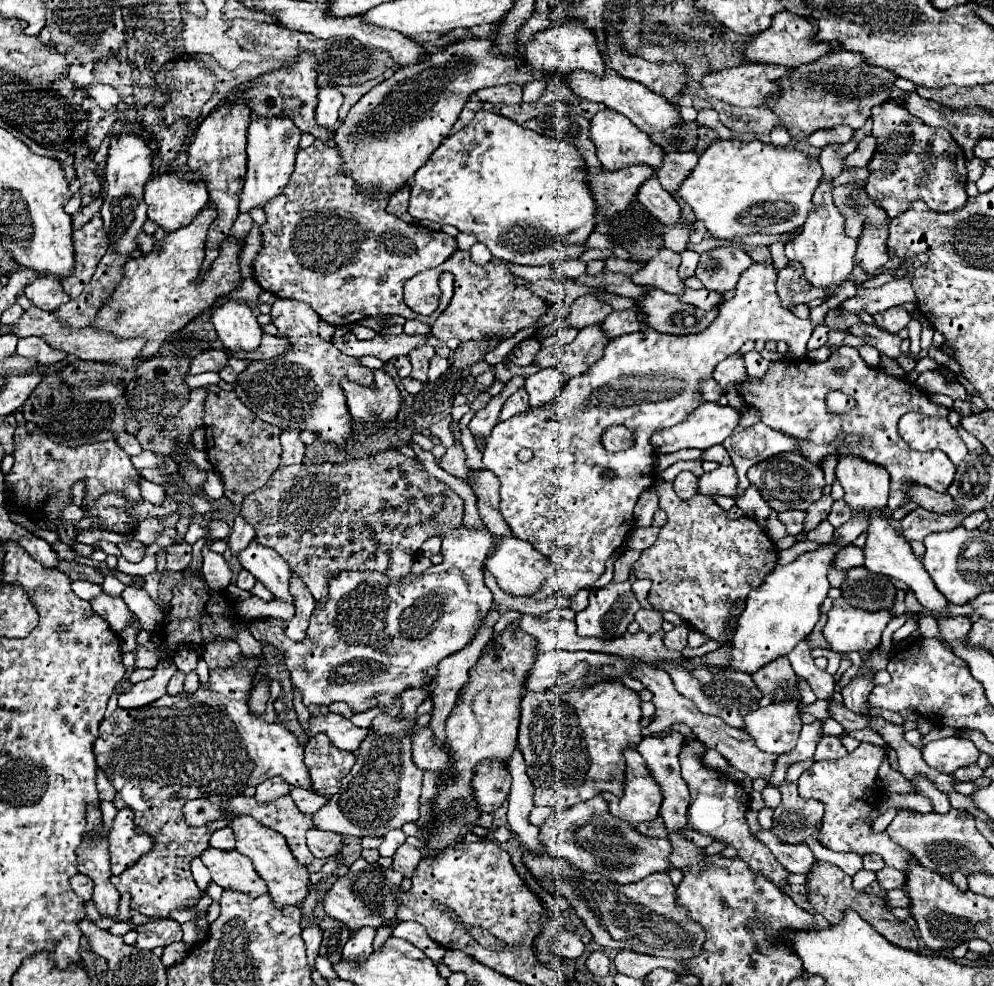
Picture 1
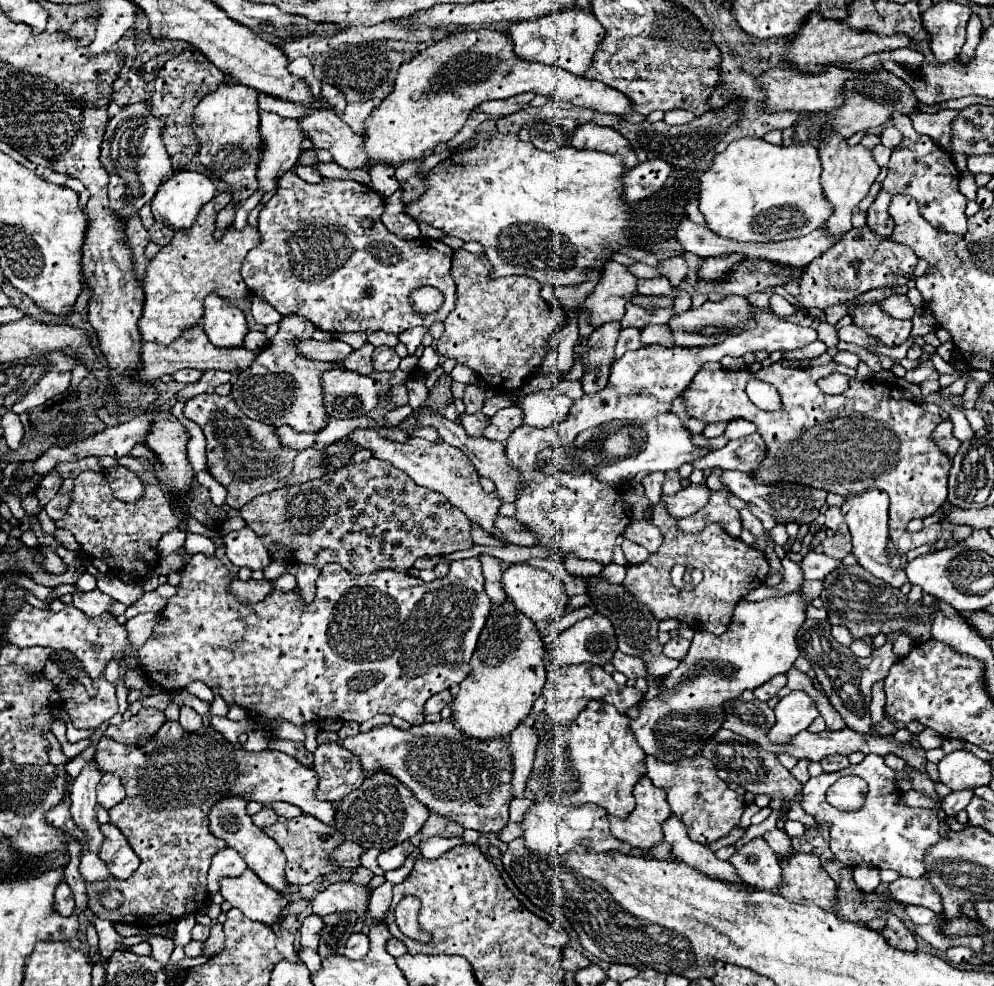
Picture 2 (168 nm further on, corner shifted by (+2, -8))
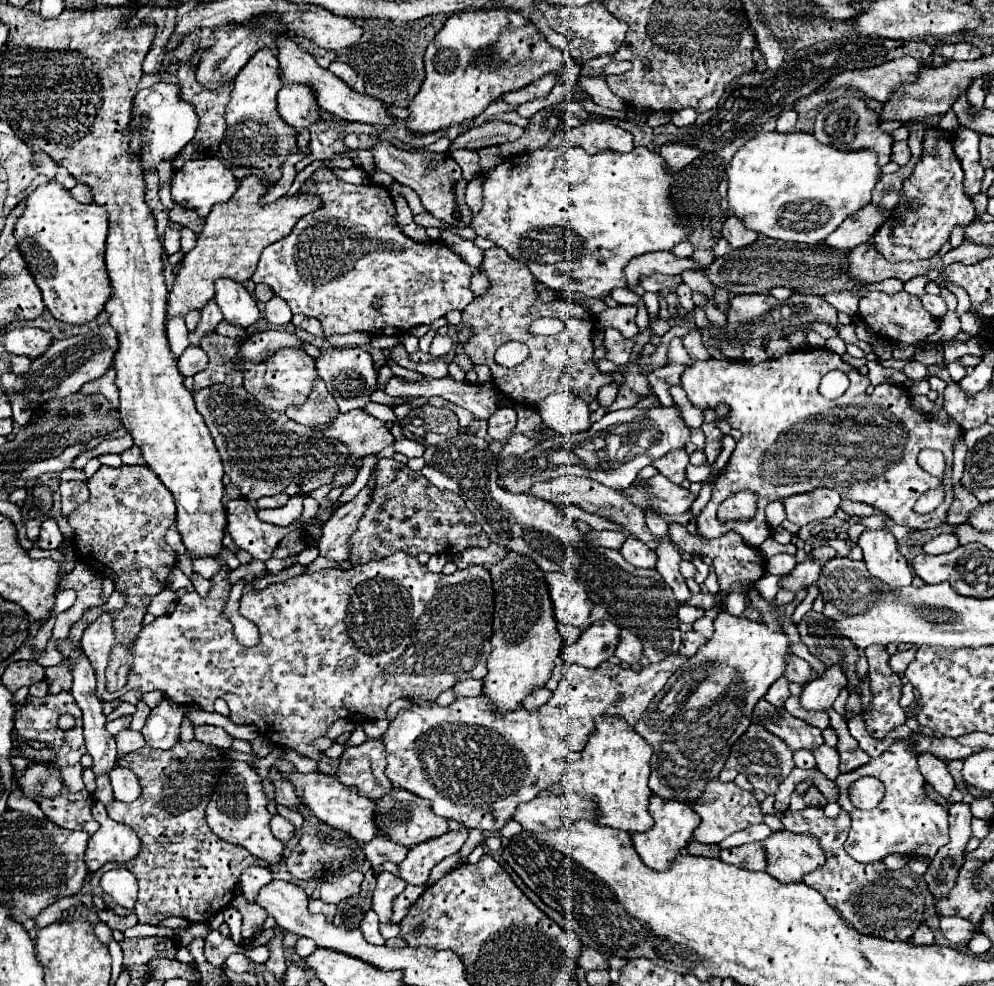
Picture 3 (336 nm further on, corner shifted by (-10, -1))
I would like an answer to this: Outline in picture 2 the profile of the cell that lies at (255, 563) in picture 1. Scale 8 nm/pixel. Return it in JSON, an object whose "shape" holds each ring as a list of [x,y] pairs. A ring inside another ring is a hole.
{"shape":[[[243,527],[241,531],[231,531],[229,535],[225,535],[223,545],[225,545],[225,553],[229,561],[237,567],[263,571],[271,563],[269,551],[265,549],[263,541],[249,527]]]}

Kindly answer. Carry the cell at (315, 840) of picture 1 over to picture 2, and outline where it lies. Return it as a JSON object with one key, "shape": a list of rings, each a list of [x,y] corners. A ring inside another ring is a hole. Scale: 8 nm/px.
{"shape":[[[345,841],[345,845],[341,845],[333,855],[335,855],[335,861],[341,865],[341,867],[351,867],[351,869],[357,869],[361,865],[361,855],[365,853],[367,849],[363,849],[361,845],[353,843],[353,841]]]}

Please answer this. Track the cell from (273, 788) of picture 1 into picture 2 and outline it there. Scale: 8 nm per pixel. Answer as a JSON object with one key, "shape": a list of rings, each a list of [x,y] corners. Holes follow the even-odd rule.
{"shape":[[[267,807],[267,809],[261,809],[257,815],[253,815],[253,823],[257,827],[269,827],[269,825],[275,825],[277,823],[277,813]]]}

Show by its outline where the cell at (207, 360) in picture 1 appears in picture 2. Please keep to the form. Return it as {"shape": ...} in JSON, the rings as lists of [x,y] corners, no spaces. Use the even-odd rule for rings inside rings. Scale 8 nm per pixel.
{"shape":[[[183,369],[183,371],[177,371],[177,373],[173,373],[173,379],[175,381],[179,381],[179,383],[195,383],[199,377],[201,377],[203,373],[199,371],[199,369]]]}

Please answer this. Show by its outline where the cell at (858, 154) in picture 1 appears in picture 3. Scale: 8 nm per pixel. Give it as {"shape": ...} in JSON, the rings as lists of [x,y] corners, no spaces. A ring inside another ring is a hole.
{"shape":[[[895,142],[895,144],[893,144],[891,160],[897,162],[899,166],[905,166],[905,164],[911,160],[911,152],[909,152],[909,148],[907,148],[907,142]]]}

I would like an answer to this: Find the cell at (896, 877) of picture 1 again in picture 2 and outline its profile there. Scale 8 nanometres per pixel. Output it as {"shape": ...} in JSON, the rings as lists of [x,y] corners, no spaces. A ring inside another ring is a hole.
{"shape":[[[899,877],[889,885],[889,895],[891,899],[903,903],[903,905],[919,905],[935,911],[937,915],[943,913],[943,901],[941,895],[931,887],[927,877],[921,879],[909,879],[909,877]]]}

